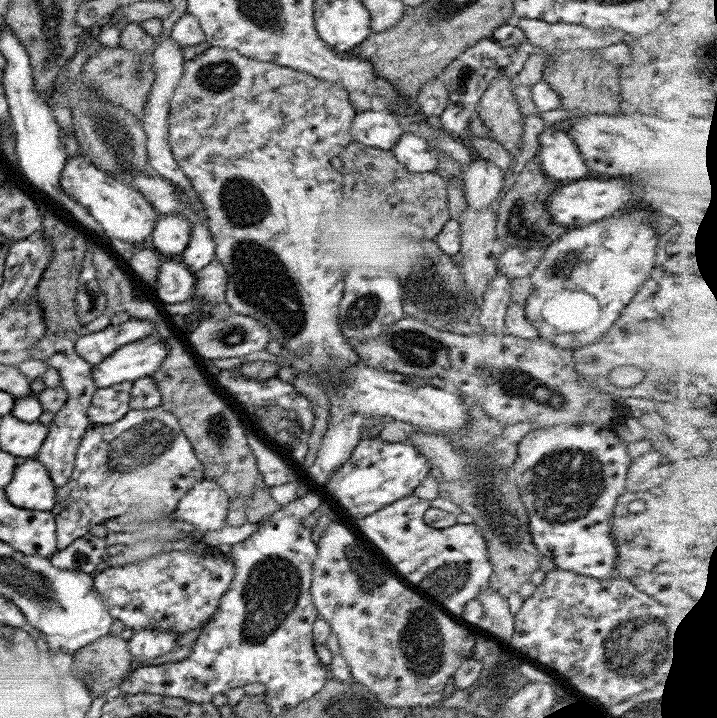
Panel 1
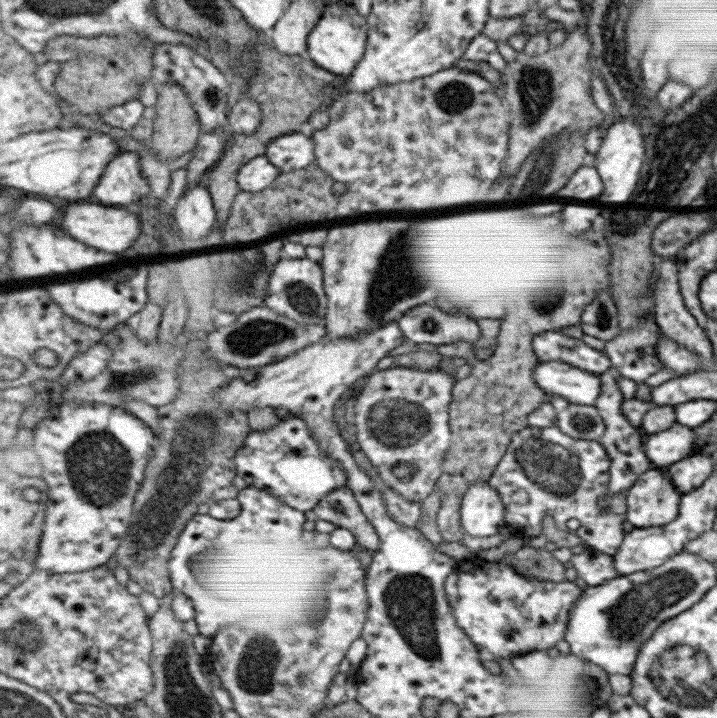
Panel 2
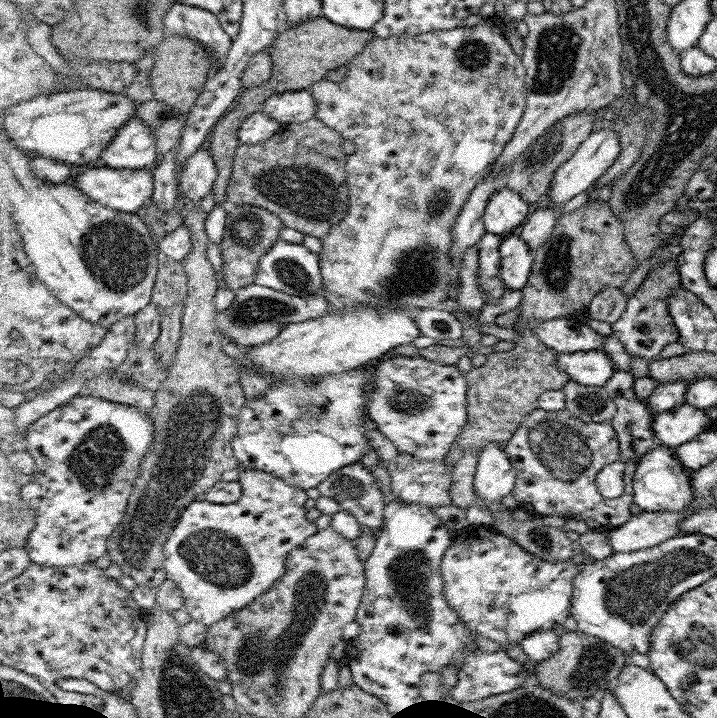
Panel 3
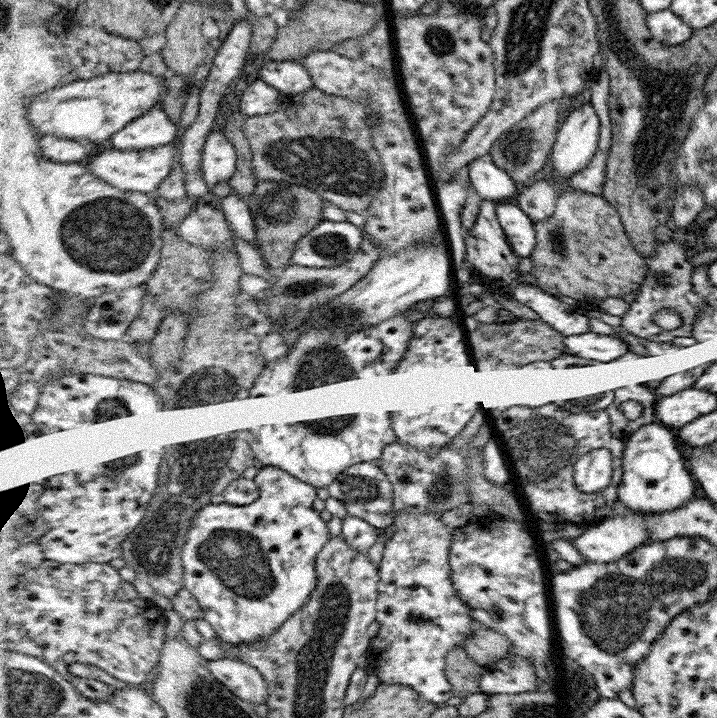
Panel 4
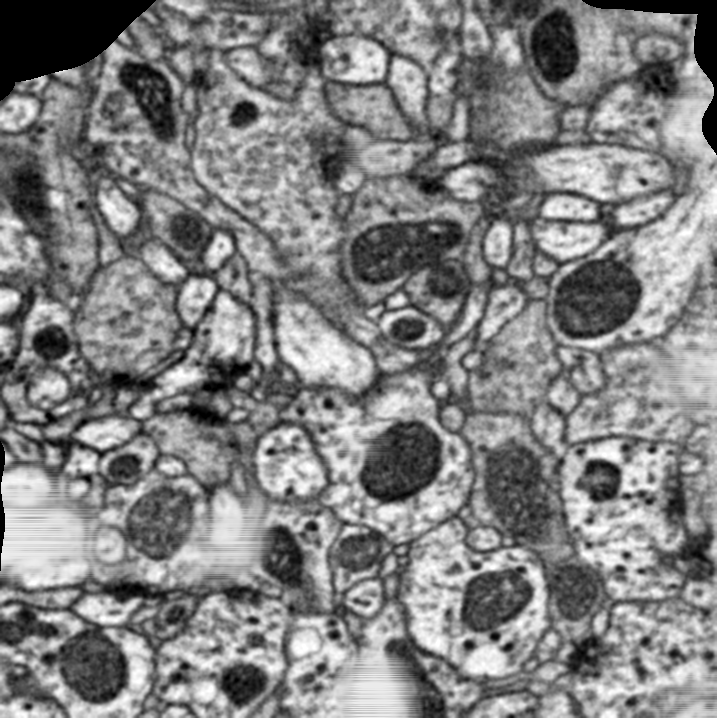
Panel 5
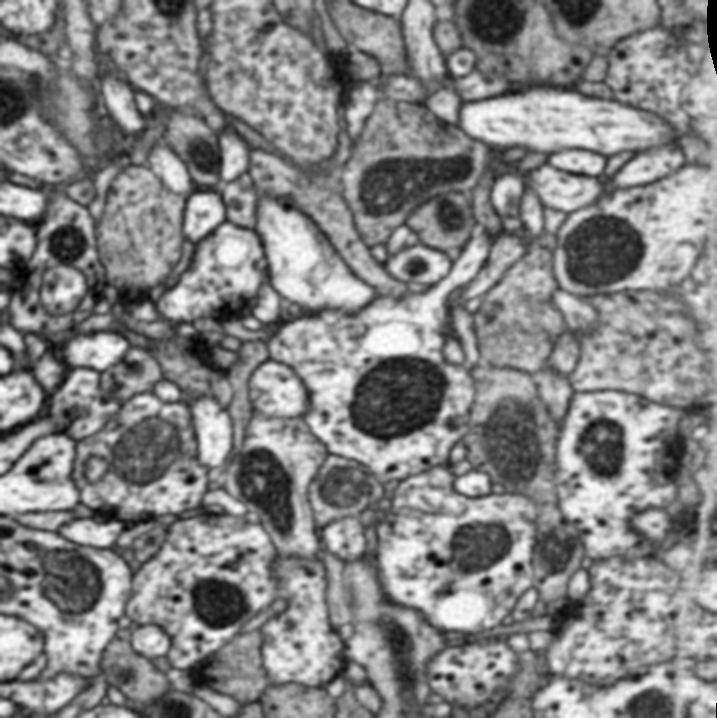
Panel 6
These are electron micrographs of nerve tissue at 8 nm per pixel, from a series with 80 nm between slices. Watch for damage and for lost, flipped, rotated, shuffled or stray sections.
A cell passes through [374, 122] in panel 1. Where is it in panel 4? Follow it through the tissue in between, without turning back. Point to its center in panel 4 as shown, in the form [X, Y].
[287, 78]

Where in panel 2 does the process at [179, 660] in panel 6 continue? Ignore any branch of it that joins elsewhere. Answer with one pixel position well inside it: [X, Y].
[504, 614]

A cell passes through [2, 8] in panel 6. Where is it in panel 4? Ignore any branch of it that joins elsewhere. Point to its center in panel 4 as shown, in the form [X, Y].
[663, 25]

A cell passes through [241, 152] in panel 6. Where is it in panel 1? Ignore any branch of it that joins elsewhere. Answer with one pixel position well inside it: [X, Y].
[172, 236]

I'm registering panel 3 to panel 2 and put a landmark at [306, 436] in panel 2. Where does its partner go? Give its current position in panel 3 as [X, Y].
[308, 414]

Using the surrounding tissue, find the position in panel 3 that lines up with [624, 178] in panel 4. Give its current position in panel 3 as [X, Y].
[631, 181]

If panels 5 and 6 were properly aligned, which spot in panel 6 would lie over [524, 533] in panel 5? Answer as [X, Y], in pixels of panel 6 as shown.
[515, 484]

